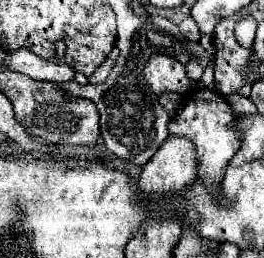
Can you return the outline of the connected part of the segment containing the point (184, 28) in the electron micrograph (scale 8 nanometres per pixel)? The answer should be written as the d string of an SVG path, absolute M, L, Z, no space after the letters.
M191 17L183 19L183 21L179 23L179 29L181 29L181 33L183 33L183 35L185 35L189 41L199 41L199 39L201 39L199 27L195 25L195 21L193 21Z

